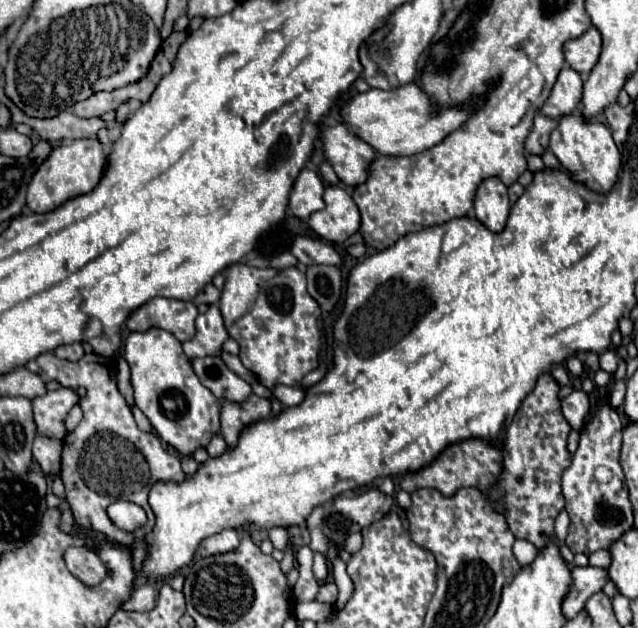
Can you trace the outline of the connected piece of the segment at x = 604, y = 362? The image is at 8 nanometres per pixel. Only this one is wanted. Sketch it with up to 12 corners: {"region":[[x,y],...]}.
{"region":[[613,349],[601,353],[601,369],[613,375],[619,357]]}

